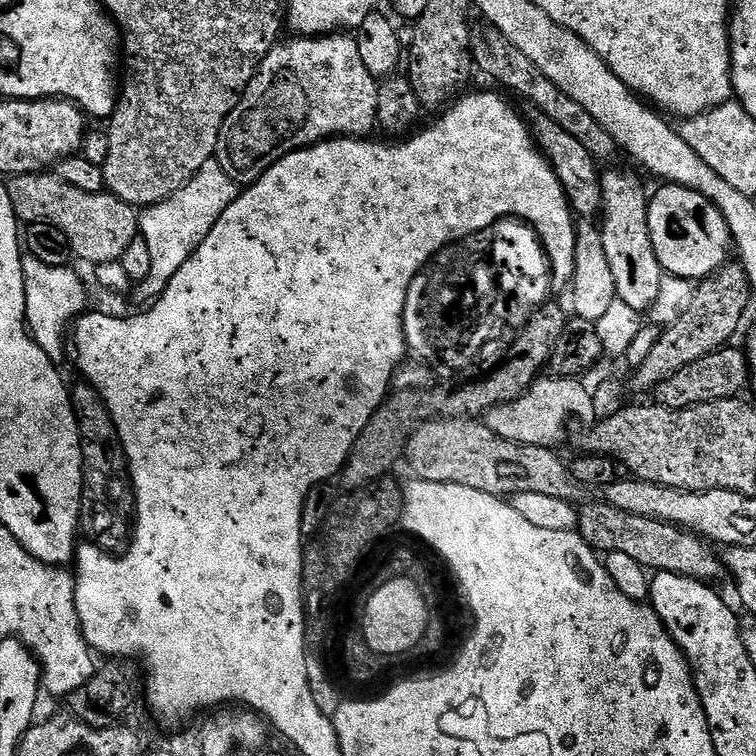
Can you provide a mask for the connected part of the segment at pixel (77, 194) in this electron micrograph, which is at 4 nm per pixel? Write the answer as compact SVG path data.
M47 171L13 176L7 186L17 221L28 226L36 223L56 226L66 234L73 257L77 261L85 260L89 266L120 260L122 254L126 254L126 246L138 239L140 217L137 209L107 191L90 194L78 190L78 186L62 182L59 176Z

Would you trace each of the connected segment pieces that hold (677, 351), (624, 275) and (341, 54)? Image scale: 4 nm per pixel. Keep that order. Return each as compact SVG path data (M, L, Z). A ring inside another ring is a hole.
M729 262L724 267L705 276L696 284L694 302L690 302L690 310L682 314L678 322L667 325L663 329L664 337L648 352L648 357L640 364L640 369L632 376L632 384L640 392L651 393L659 384L666 382L682 366L690 366L719 348L729 347L733 343L732 335L740 328L744 320L744 311L752 300L754 285L748 280L743 264Z
M605 171L600 177L602 182L602 198L604 199L604 210L602 213L602 223L600 233L602 234L602 247L606 250L606 259L610 261L610 270L614 273L614 286L616 287L616 299L626 302L636 312L641 314L651 313L658 302L658 290L662 286L662 278L666 274L663 266L658 262L658 254L654 254L654 242L650 242L650 226L648 225L648 202L650 199L649 189L644 189L644 184L632 172L608 172Z
M329 34L296 38L293 44L284 43L277 43L270 54L266 54L260 71L248 84L236 109L226 118L218 138L214 158L237 186L247 186L262 178L262 174L266 174L274 162L299 148L311 148L313 144L333 138L368 138L373 135L372 128L377 127L380 86L377 77L366 70L362 54L358 54L358 42L351 35Z

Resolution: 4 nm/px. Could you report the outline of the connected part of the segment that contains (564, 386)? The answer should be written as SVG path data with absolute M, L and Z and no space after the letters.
M541 378L533 382L527 391L523 392L517 400L511 400L505 404L489 410L482 422L498 438L506 438L515 444L529 444L530 446L556 446L556 443L564 436L564 427L571 416L581 416L582 419L591 421L596 408L594 398L586 394L581 381L576 378Z

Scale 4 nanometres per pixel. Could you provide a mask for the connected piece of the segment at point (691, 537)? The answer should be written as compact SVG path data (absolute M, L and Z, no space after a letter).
M607 502L588 504L584 509L581 507L576 517L576 528L583 540L597 553L626 554L653 573L669 572L705 582L717 582L726 576L726 565L721 553L716 553L717 549L710 546L708 540L694 532L685 532L674 524L638 514L626 514L626 510L618 510Z

